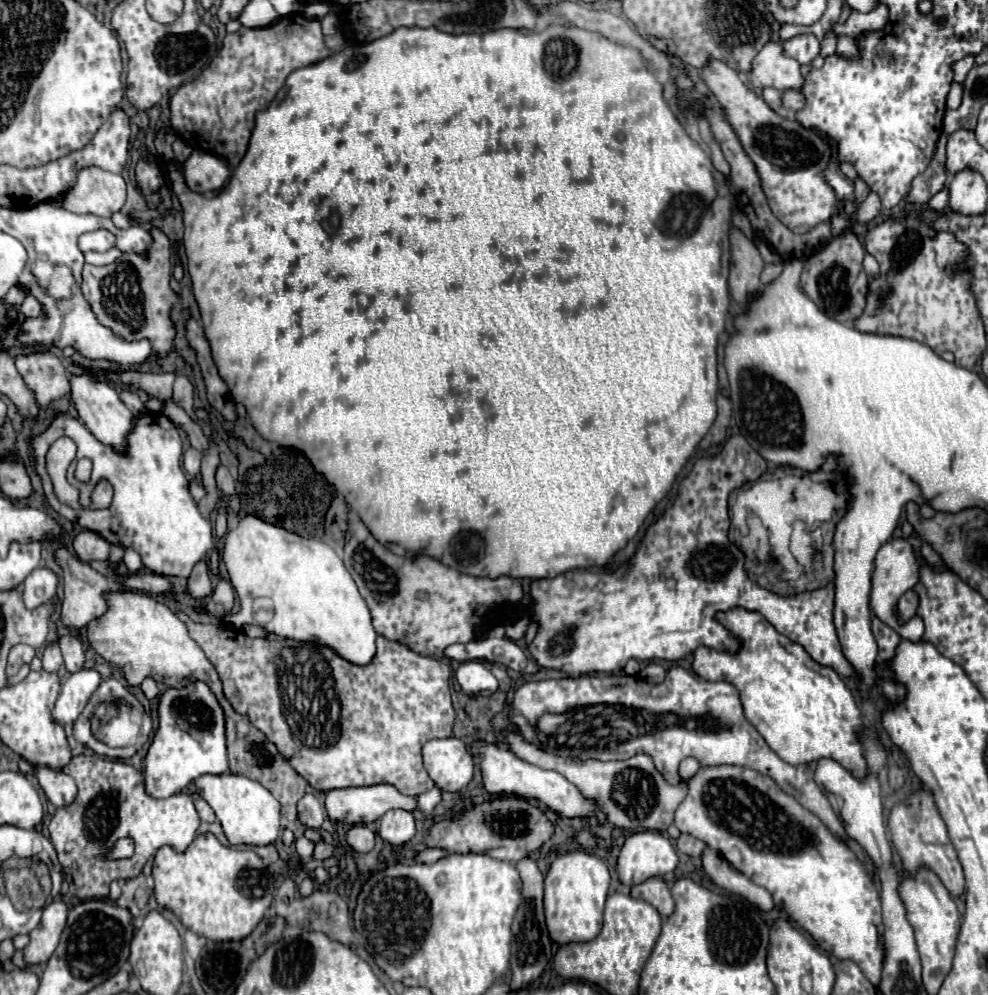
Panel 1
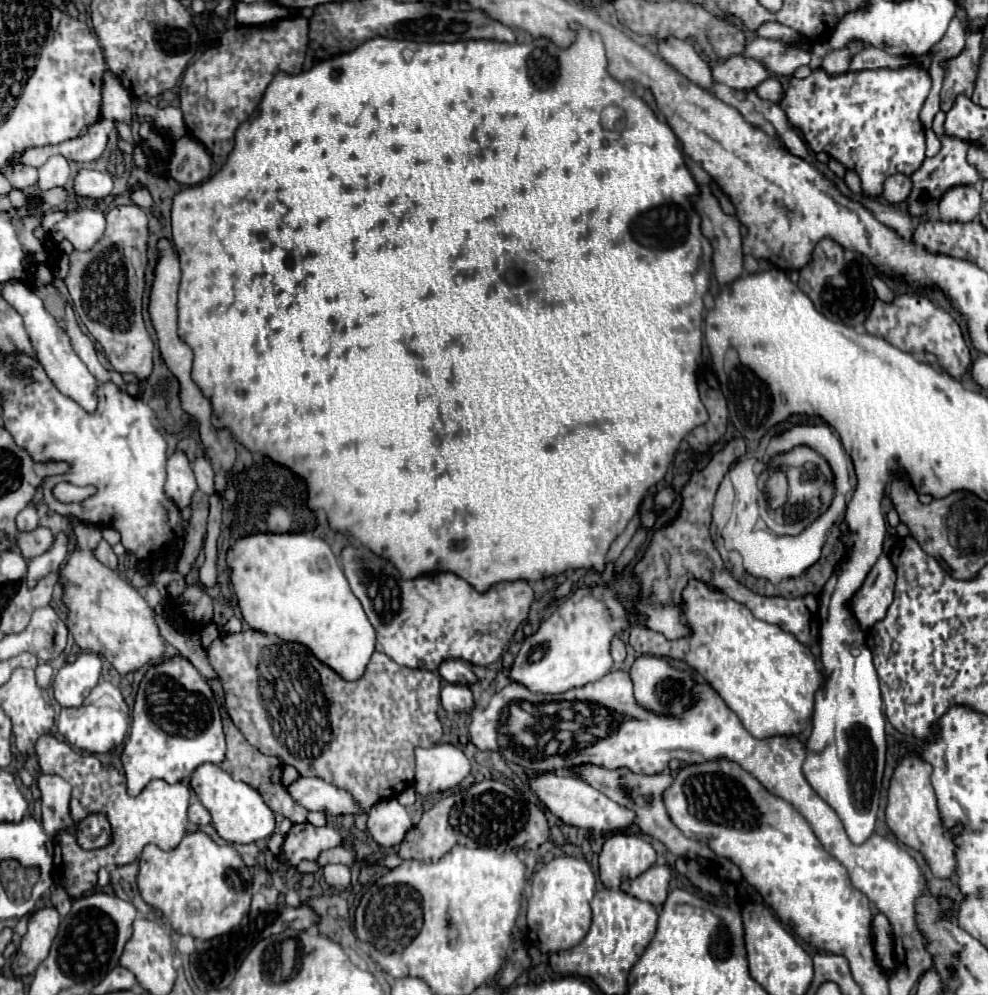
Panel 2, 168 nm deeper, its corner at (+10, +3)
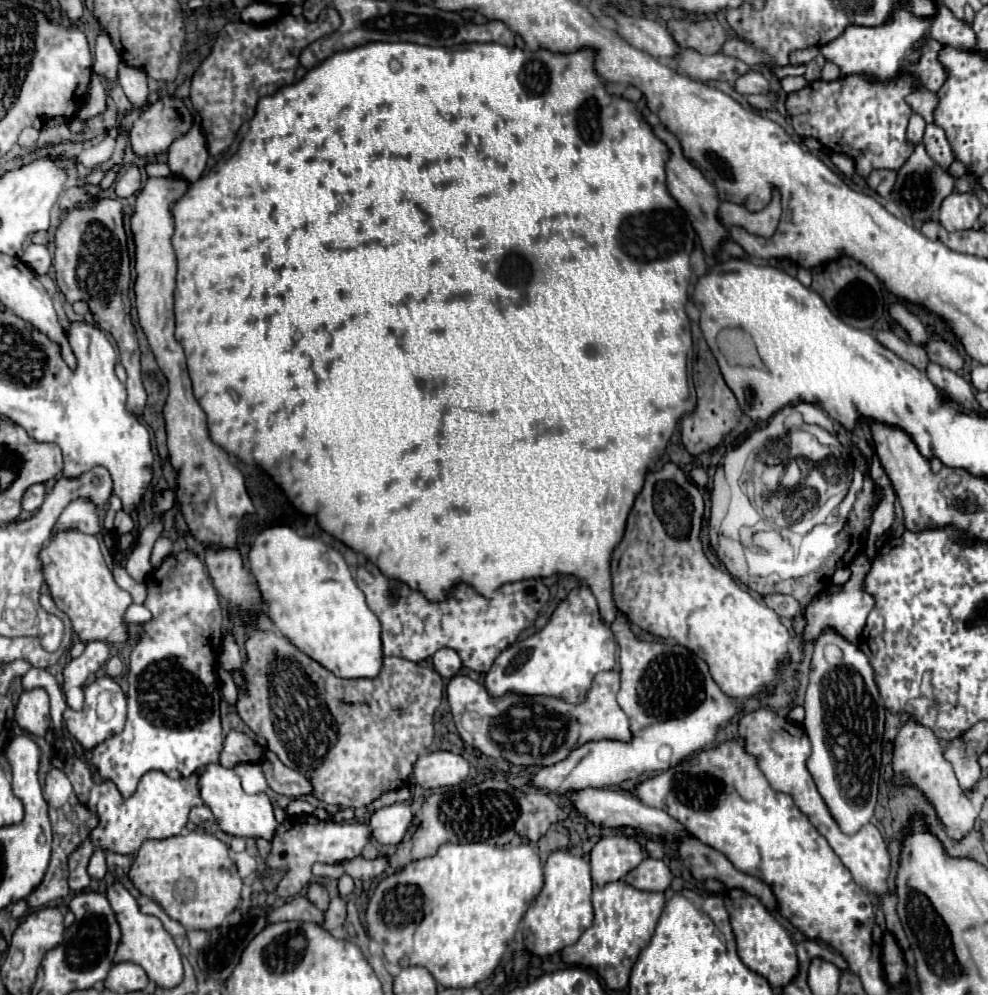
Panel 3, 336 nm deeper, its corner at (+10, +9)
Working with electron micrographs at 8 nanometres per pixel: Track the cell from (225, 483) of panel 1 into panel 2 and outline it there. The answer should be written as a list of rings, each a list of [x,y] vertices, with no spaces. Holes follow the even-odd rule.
[[[196,458],[194,462],[194,476],[198,480],[198,490],[204,494],[214,494],[214,470],[206,458]]]

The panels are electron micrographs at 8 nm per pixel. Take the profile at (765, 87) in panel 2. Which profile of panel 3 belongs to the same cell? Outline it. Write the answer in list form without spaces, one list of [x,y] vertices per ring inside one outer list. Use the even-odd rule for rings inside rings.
[[[750,70],[748,74],[744,74],[742,78],[736,80],[734,88],[740,94],[768,94],[770,92],[770,82],[766,80],[766,76],[762,72]]]

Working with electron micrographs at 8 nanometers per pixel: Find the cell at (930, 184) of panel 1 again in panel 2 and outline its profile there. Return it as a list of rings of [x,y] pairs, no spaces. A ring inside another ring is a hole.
[[[892,174],[886,178],[884,182],[884,192],[882,192],[882,198],[890,204],[898,204],[898,202],[904,202],[910,194],[910,188],[912,188],[912,182],[908,176],[904,174]]]

